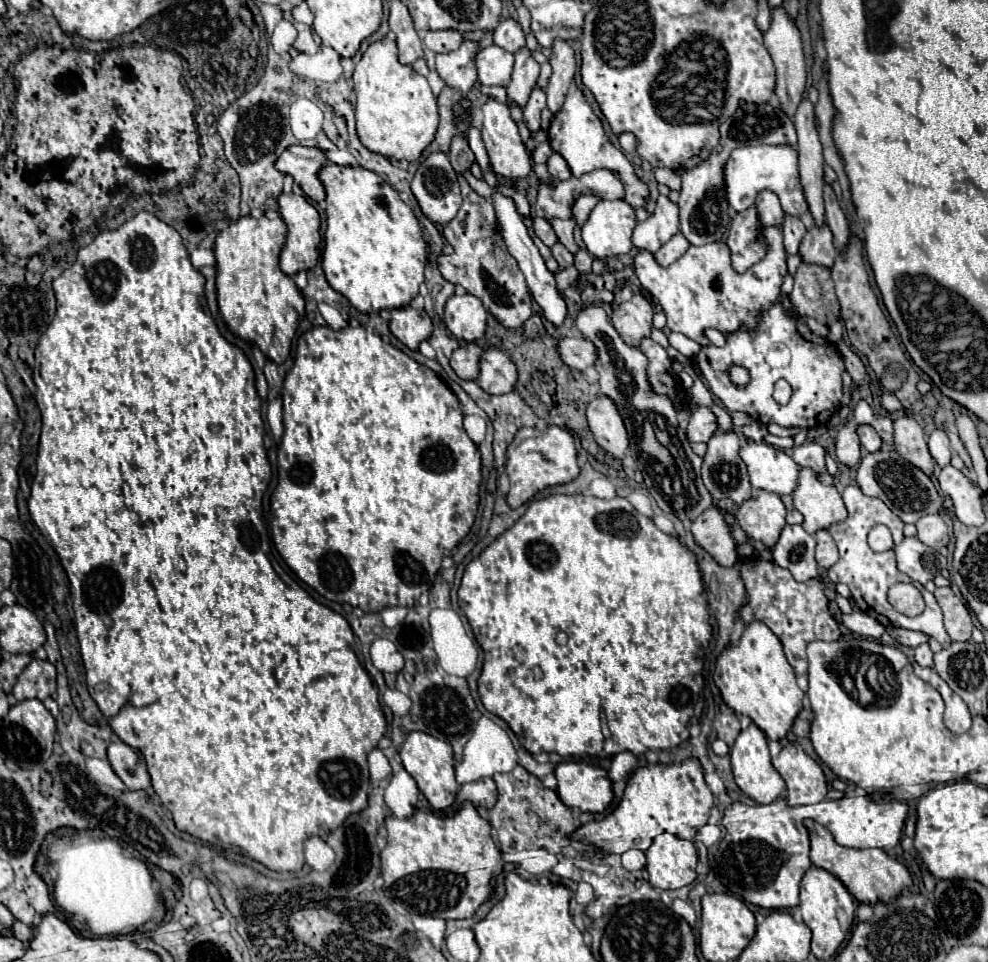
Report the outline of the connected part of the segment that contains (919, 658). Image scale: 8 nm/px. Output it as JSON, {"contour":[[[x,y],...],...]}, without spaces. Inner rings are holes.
{"contour":[[[927,643],[915,647],[913,657],[915,657],[915,661],[917,661],[921,667],[931,667],[931,665],[933,665],[933,651],[929,649]]]}

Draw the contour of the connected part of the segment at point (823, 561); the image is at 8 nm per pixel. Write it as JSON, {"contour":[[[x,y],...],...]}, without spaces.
{"contour":[[[827,531],[815,533],[815,539],[817,539],[817,553],[815,553],[817,565],[823,567],[823,569],[829,569],[831,565],[835,565],[837,557],[839,557],[837,545],[835,545],[835,541],[831,539],[831,535]]]}

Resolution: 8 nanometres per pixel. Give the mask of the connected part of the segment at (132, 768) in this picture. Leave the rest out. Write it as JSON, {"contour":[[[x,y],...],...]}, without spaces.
{"contour":[[[113,741],[107,749],[107,757],[127,789],[147,789],[151,785],[141,751],[125,745],[123,741]]]}

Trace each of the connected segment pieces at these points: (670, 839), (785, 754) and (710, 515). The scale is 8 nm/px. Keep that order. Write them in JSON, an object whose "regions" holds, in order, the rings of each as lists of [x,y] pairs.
{"regions":[[[[661,833],[647,849],[647,873],[651,887],[679,889],[697,879],[697,849],[691,841]]],[[[787,741],[773,761],[777,773],[783,777],[787,787],[787,803],[811,805],[825,799],[827,781],[815,759],[805,755],[797,741]]],[[[715,507],[693,521],[691,533],[695,537],[695,543],[703,547],[721,567],[735,565],[737,561],[735,541],[731,537],[729,525],[723,521],[721,513]]]]}

